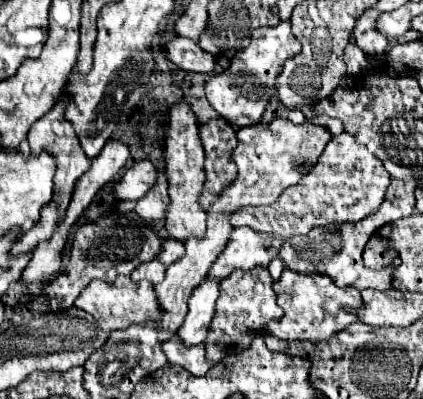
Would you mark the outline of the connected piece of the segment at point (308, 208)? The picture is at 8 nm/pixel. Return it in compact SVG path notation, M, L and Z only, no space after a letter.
M341 133L327 143L313 171L309 171L309 175L305 175L297 187L287 187L281 193L281 199L269 207L245 207L233 213L231 225L249 225L255 231L269 231L289 239L291 235L309 233L315 225L327 225L331 221L359 221L377 211L385 197L389 173L383 167L383 162L357 137Z

